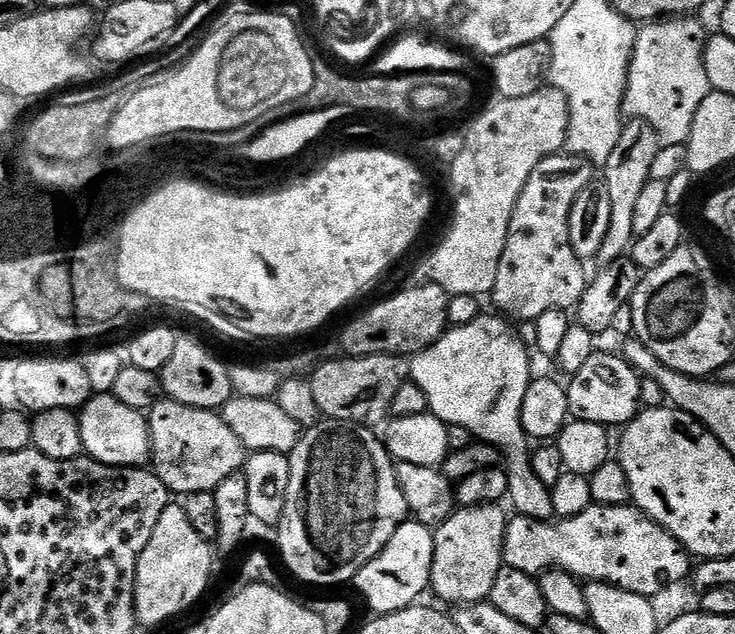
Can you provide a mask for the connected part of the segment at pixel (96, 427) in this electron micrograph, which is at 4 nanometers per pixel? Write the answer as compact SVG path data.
M96 394L79 409L78 419L84 452L97 464L108 464L111 468L139 468L149 463L151 446L148 418L144 412L122 406L114 395Z

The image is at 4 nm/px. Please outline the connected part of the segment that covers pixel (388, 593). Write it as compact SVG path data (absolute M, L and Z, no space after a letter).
M405 519L394 530L392 537L385 542L384 549L366 566L356 571L354 587L360 596L373 608L373 613L383 614L411 608L429 587L428 578L432 573L432 538L434 532L427 524L414 519Z

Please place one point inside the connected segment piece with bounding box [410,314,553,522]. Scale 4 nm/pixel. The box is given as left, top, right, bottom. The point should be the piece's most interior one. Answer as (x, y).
(475, 376)

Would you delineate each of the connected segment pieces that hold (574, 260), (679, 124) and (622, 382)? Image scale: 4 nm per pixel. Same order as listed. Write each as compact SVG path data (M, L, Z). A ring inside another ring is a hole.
M557 154L542 158L530 178L526 178L526 186L522 186L522 194L518 194L518 202L514 206L514 214L510 214L510 228L506 234L506 244L502 250L502 258L498 262L498 274L494 274L494 286L490 293L490 301L501 317L513 321L533 321L546 314L546 310L575 309L582 298L584 289L588 287L589 277L584 276L581 257L574 254L568 244L568 219L574 206L574 198L580 191L593 183L593 165L580 156Z
M661 18L655 22L648 22L637 31L636 41L632 47L632 61L628 66L628 80L624 90L624 102L622 112L625 117L633 120L644 120L656 132L657 139L660 140L661 145L666 144L683 144L687 145L688 135L690 134L690 126L694 122L694 114L698 112L698 106L702 106L702 102L708 97L708 93L712 91L710 82L706 78L704 70L704 45L705 41L700 40L700 28L695 24L695 19L692 18Z
M593 354L577 372L571 373L567 381L566 393L569 413L575 419L613 426L627 426L635 418L641 407L640 398L641 379L635 368L631 368L627 360L616 356L600 356Z

